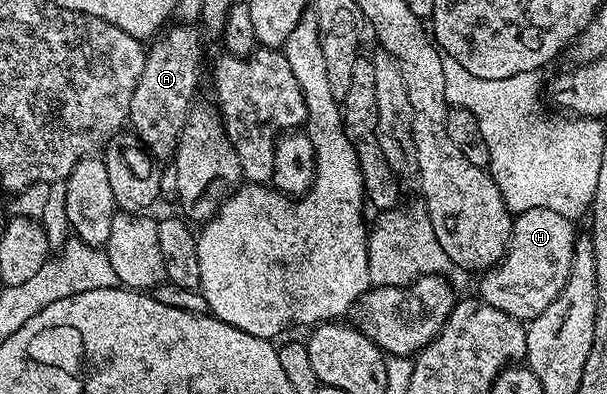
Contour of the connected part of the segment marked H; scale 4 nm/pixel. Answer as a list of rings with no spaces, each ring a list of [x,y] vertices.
[[[533,208],[517,215],[502,261],[481,275],[482,283],[477,291],[481,301],[492,308],[500,308],[500,312],[508,312],[508,316],[523,320],[544,312],[544,308],[560,296],[570,275],[576,237],[574,227],[573,221],[550,208]]]

